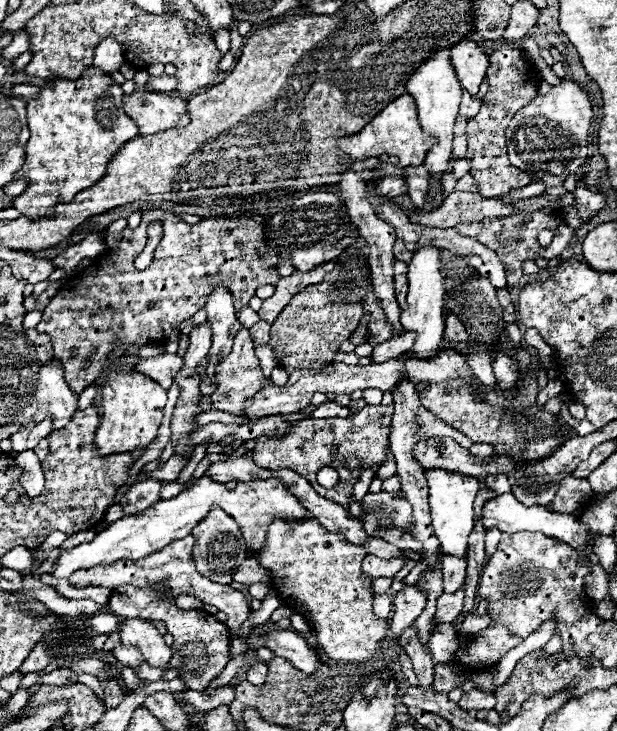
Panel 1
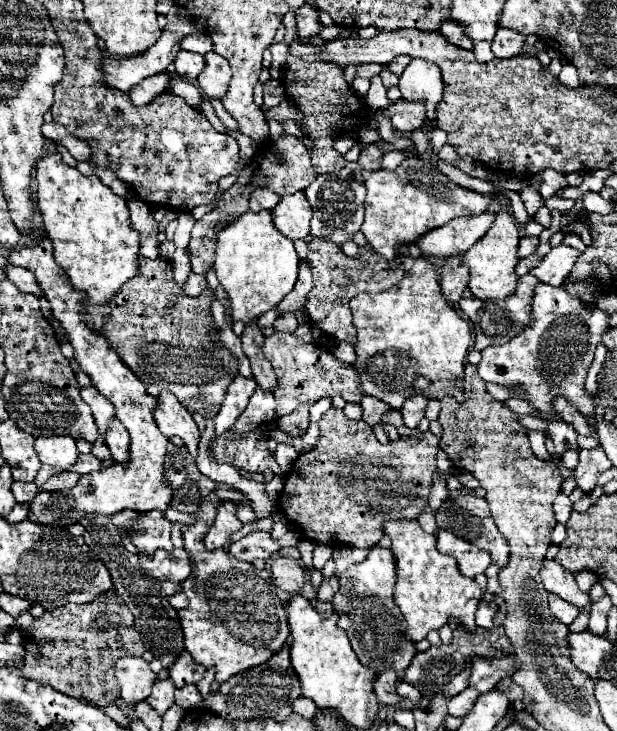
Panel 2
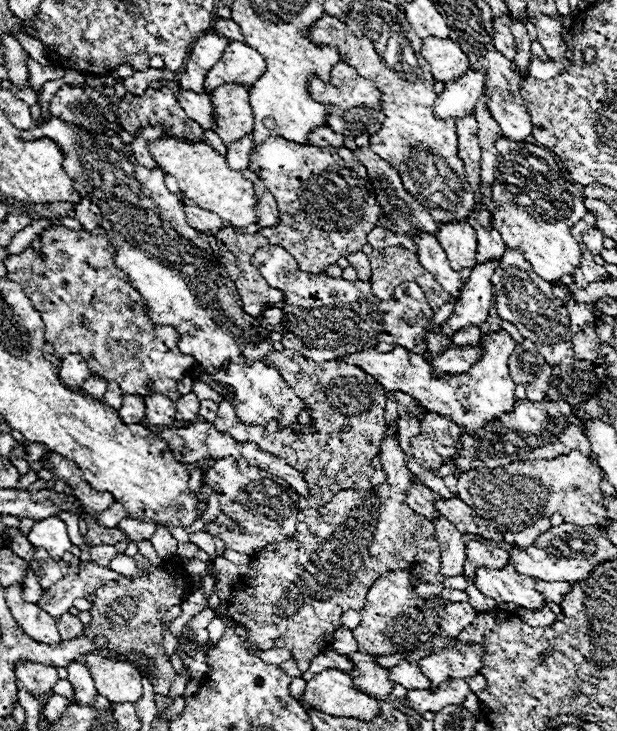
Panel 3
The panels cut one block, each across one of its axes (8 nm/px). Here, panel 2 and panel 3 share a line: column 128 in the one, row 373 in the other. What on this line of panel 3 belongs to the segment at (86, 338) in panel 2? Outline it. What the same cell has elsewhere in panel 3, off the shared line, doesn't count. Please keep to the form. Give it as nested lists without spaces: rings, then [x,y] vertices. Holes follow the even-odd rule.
[[[500,330],[494,334],[483,334],[480,339],[481,348],[484,350],[480,362],[462,374],[444,374],[434,376],[432,364],[422,354],[414,354],[404,346],[396,346],[392,352],[378,352],[374,348],[362,350],[360,354],[348,354],[342,358],[348,364],[356,364],[364,368],[370,376],[374,376],[386,390],[406,392],[418,398],[430,412],[440,416],[452,418],[458,426],[462,426],[468,434],[476,434],[482,426],[496,420],[502,414],[508,414],[514,408],[514,382],[508,372],[508,358],[516,348],[516,342],[510,338],[508,332]]]

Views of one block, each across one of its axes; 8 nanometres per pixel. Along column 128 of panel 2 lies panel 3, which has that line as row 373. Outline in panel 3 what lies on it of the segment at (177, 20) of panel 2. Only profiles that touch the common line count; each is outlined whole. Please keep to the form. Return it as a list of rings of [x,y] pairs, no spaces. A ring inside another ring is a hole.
[[[68,354],[60,360],[58,376],[68,388],[80,388],[84,378],[88,378],[88,374],[90,374],[90,368],[86,366],[84,358],[80,358],[78,354]]]

